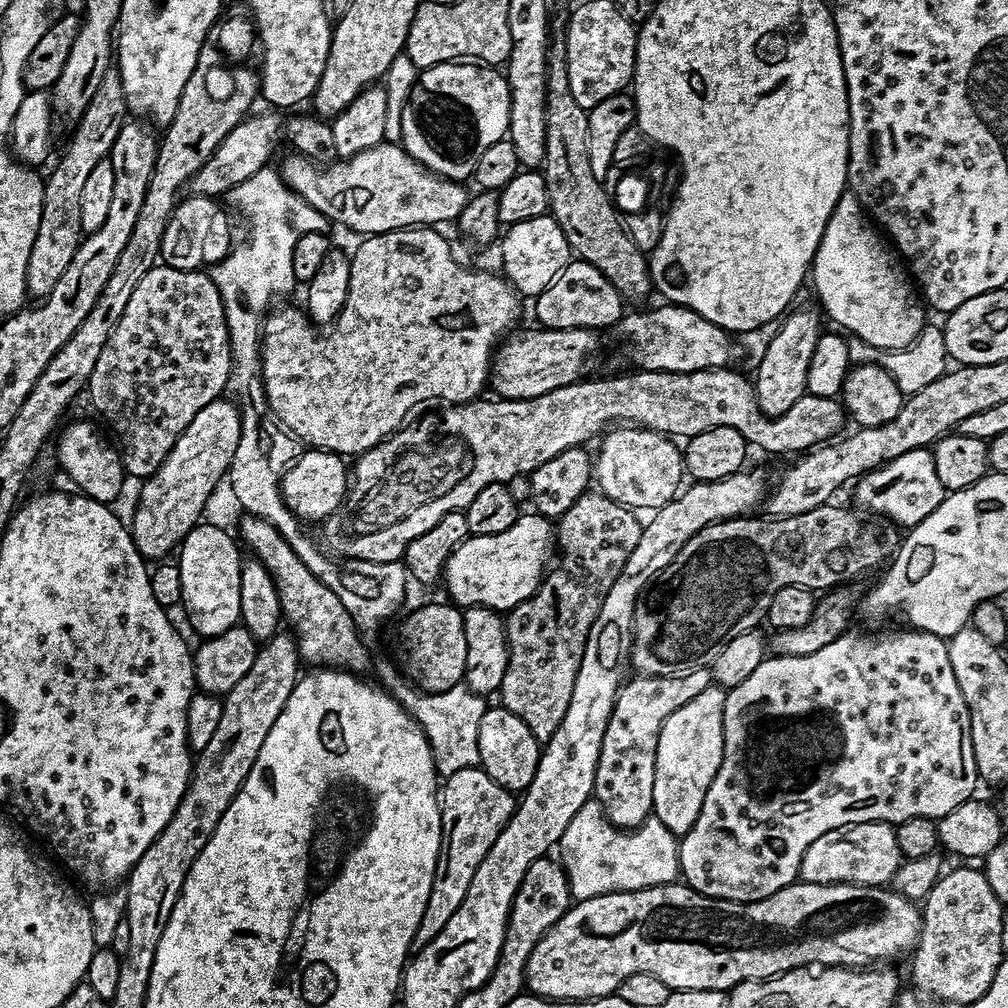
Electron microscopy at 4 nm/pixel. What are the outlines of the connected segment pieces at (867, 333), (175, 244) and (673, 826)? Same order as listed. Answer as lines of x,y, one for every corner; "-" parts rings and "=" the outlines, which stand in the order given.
850,190
837,196
834,210
828,214
826,230
820,233
820,245
812,260
810,284
816,287
823,315
827,319
829,316
837,324
837,329
865,340
870,346
883,350
906,348
914,343
926,325
925,305
903,259
882,235
881,229
869,219
858,198
=
185,195
173,210
170,222
166,224
163,263
178,270
195,272
217,264
223,256
227,256
234,239
232,240
232,228
228,225
228,216
223,207
225,205
219,199
210,196
=
710,686
702,690
702,694
695,695
684,706
678,706
670,718
662,726
662,734
658,734
658,754
654,766
654,802
652,810
655,816
677,838
685,836
698,822
698,814
702,810
702,802
706,802
706,790
710,790
710,782
714,782
714,774
718,774
718,766
722,766
722,750
724,749
724,697
725,689

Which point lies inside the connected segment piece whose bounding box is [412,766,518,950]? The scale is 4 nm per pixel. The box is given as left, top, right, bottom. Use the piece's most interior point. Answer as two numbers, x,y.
474,809

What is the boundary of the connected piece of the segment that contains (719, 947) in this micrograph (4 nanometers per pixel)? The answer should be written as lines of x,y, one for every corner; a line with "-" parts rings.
673,882
670,884
659,884
653,888
643,888
642,890
634,890
633,892
611,892
610,894
602,894
594,898
586,898
585,900
577,900
569,907
566,914
557,916
556,921
550,927
543,929
542,935
531,945
532,953
528,956
528,961
524,964
524,976
522,975
523,983
526,985
527,991
533,996
543,996
546,1000
593,1000
599,996
611,996
619,989
622,982
626,982
626,978
630,978
630,974
654,974
654,978
662,978
662,982
666,982
666,986
673,990
714,990
715,992
727,993
729,990
737,988
742,982
747,980
769,980
772,976
781,976
784,972
793,972
796,968
806,968
809,966
823,966
825,968
859,968
861,970
879,965
881,962
892,962
895,956
907,957
909,953
915,949
917,940
920,939
920,921
922,912
913,901
902,898
902,894
892,891
891,887
881,886
879,888
868,888
864,884
805,884
797,882
786,886
782,890
778,890
774,894
770,894
761,900
754,902
738,902
737,900
719,900
718,898
710,898
701,892
695,892
693,888
688,887
683,882

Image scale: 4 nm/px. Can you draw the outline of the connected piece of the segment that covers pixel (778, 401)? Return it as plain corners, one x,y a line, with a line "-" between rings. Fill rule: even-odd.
815,307
813,308
800,308
797,312
789,311
779,321
779,328
771,339
766,354
760,363
755,365
754,383
758,406
762,406
762,410
768,416
786,414
786,410
790,410
790,406
794,406
794,402
798,402
798,398
805,396
808,391
807,375
810,362
822,335
820,328
822,316

